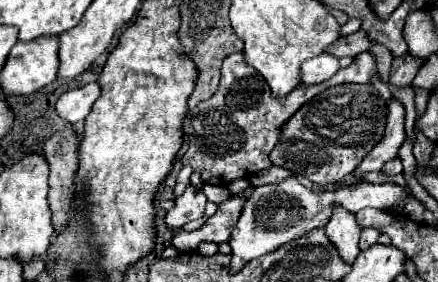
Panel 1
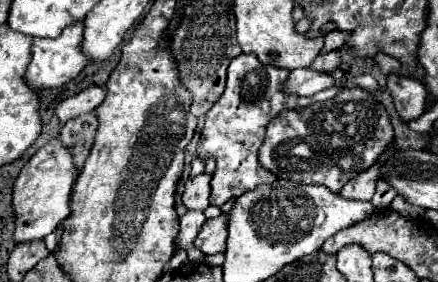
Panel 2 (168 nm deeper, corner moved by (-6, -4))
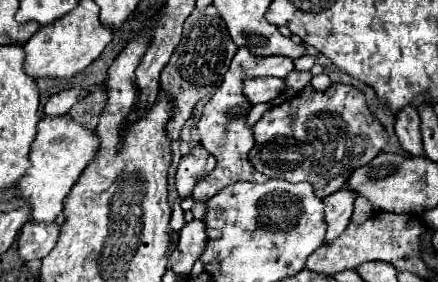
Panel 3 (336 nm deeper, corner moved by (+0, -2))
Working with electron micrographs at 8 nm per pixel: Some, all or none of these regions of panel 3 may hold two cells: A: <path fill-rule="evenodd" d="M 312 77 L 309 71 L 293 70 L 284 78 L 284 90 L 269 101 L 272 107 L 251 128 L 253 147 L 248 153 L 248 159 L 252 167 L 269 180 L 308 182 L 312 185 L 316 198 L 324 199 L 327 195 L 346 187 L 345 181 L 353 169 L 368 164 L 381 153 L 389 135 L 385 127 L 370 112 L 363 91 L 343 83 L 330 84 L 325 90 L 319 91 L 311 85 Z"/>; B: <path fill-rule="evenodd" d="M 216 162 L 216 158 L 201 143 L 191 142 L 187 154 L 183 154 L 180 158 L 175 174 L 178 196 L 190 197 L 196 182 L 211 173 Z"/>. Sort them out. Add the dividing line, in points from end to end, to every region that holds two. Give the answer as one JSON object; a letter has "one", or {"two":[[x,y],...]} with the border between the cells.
{"A":{"two":[[310,83],[308,82],[295,95],[281,104],[272,106]]},"B":"one"}

